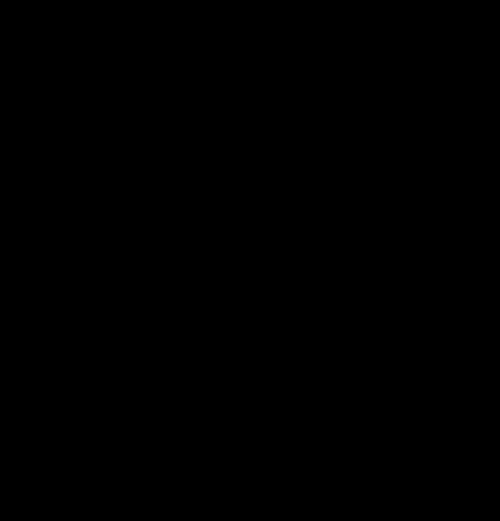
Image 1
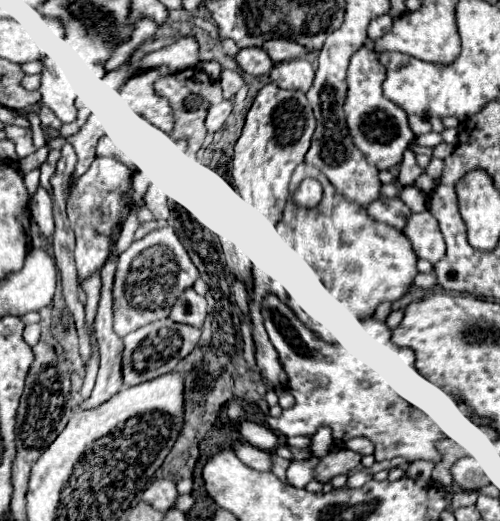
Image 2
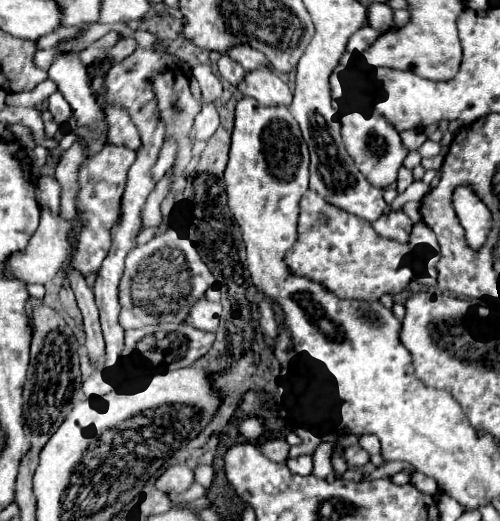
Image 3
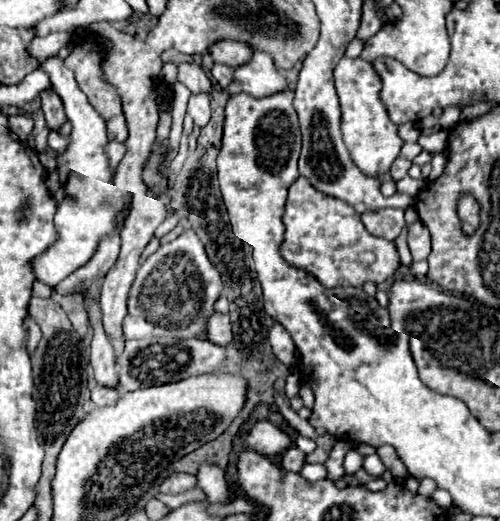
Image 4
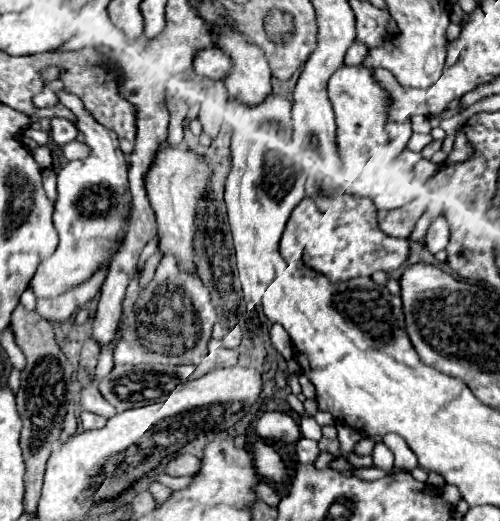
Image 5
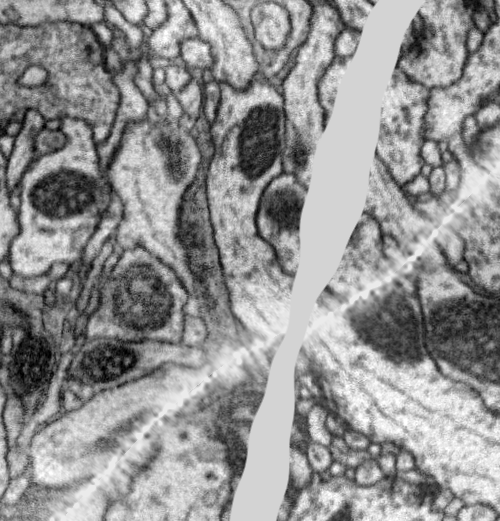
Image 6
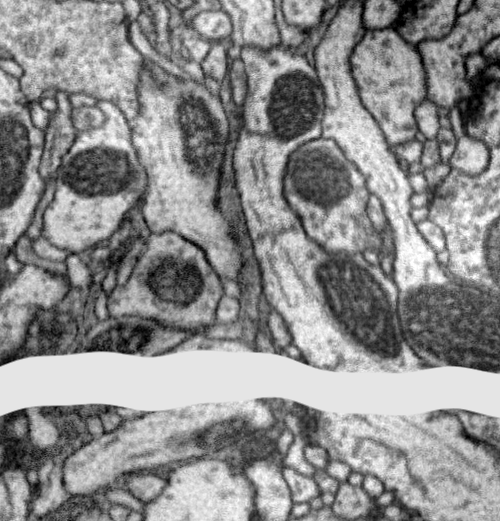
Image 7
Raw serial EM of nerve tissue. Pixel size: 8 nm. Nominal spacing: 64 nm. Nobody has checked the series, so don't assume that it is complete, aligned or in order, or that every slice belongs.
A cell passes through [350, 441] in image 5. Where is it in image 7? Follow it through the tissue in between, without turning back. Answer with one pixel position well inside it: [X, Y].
[340, 471]

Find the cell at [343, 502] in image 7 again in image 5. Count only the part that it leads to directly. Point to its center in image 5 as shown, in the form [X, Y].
[369, 475]

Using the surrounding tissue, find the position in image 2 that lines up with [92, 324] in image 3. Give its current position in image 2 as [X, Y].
[89, 342]

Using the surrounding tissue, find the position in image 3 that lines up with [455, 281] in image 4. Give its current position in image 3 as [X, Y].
[469, 285]

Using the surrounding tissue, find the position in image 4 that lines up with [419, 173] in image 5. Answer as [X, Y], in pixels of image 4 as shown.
[415, 180]

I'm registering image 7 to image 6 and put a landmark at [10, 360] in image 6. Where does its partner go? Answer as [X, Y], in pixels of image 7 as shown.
[33, 332]

